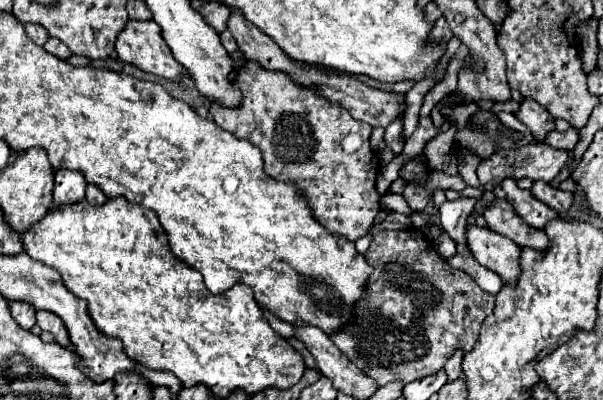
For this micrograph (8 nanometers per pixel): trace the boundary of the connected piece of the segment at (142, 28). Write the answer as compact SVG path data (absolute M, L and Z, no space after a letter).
M130 20L118 34L116 52L120 60L138 66L144 72L178 82L182 76L180 64L162 38L162 30L154 20Z

